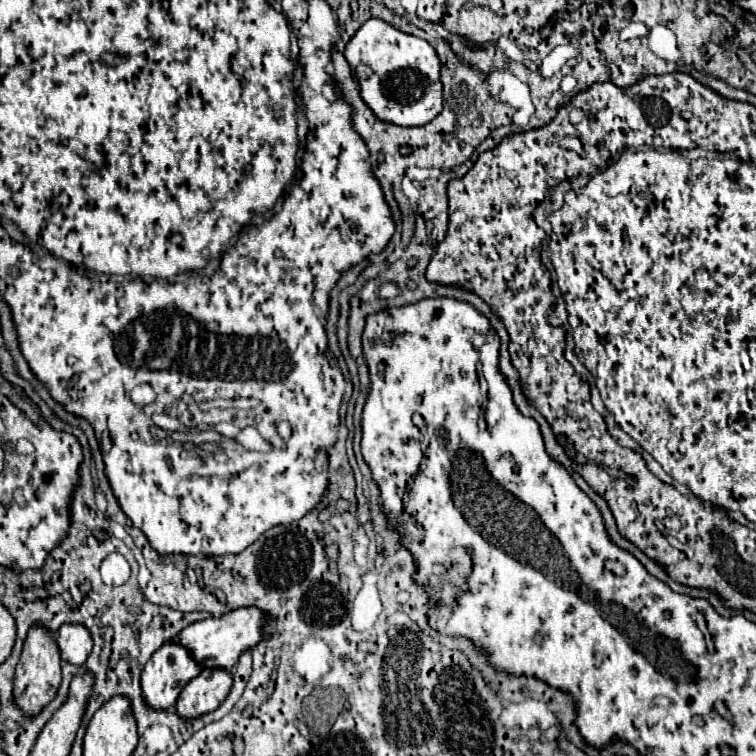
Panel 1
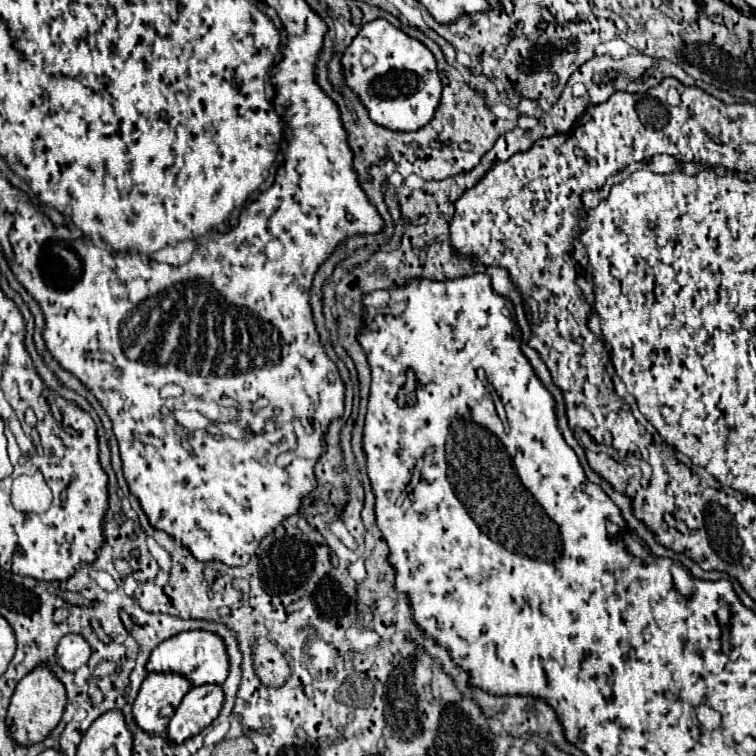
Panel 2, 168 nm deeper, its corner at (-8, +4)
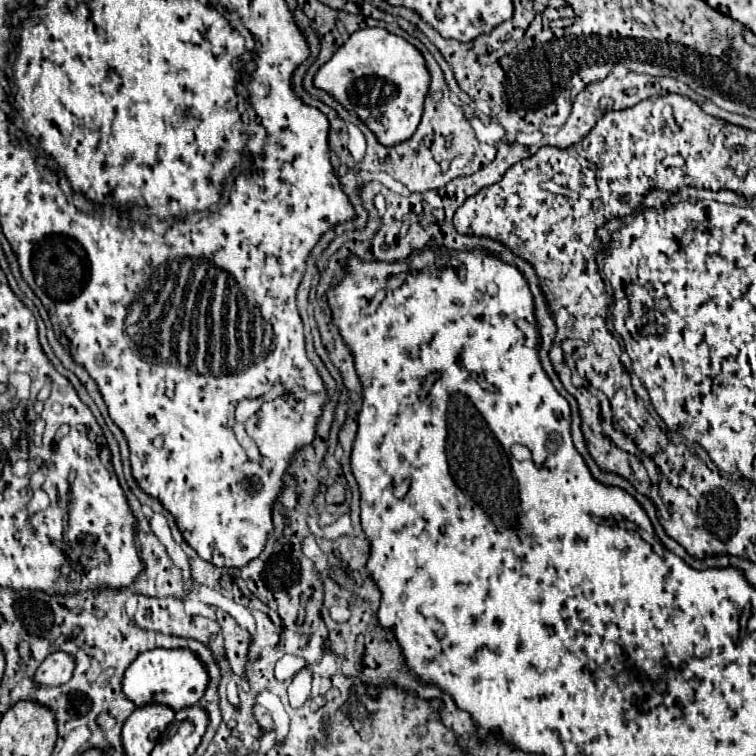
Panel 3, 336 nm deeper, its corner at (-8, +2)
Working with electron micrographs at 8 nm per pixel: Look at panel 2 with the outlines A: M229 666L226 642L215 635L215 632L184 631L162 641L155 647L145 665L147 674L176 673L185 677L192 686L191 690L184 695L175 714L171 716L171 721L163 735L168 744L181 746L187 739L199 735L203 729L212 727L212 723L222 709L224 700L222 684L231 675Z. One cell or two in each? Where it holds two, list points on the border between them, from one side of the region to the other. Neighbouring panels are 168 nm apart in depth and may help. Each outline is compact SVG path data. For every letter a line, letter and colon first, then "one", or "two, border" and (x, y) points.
A: two, border (221, 686), (218, 683), (204, 683), (192, 688)

